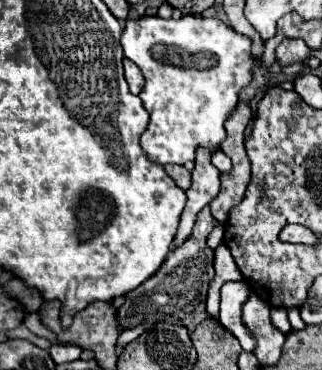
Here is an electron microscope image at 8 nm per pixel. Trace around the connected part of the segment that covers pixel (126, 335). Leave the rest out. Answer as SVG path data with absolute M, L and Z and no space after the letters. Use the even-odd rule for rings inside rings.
M140 325L131 330L124 330L119 335L117 346L122 348L125 347L129 342L137 339L144 331L145 328Z

